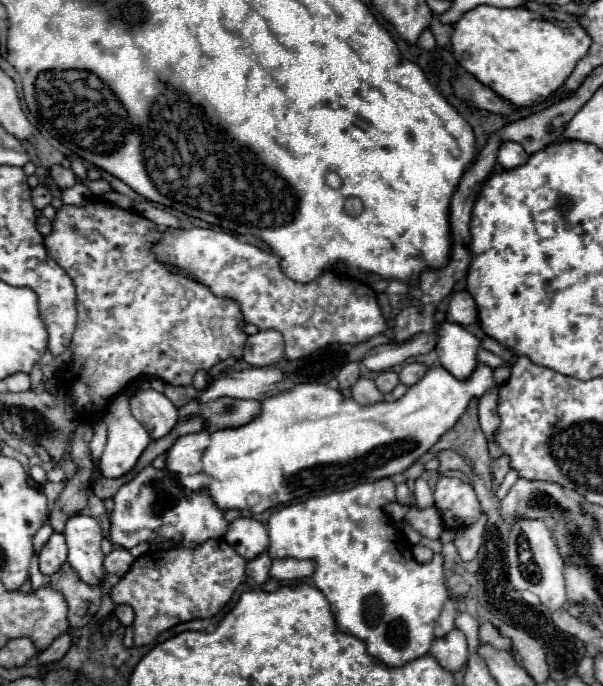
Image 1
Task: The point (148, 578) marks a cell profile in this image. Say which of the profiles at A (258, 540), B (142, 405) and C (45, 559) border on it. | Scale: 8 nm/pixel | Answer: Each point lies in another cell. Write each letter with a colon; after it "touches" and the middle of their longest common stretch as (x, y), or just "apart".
A: touches (234, 549)
B: apart
C: apart

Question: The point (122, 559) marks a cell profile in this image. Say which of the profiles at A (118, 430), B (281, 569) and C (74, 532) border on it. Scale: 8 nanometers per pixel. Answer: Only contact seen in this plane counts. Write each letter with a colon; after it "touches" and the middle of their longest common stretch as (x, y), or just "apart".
A: apart
B: apart
C: touches (104, 566)

